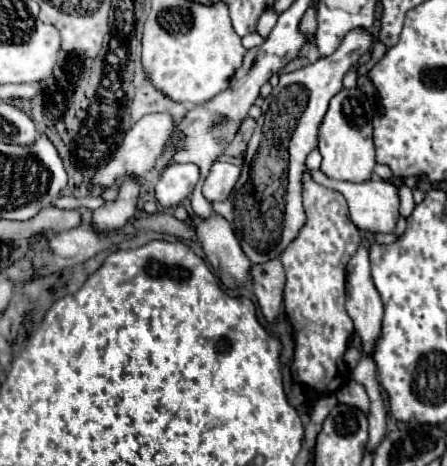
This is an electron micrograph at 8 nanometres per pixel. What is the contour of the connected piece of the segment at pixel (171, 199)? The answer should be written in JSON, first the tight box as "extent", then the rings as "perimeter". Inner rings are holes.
{"extent":[155,163,199,207],"perimeter":[[[195,163],[169,165],[161,175],[155,195],[163,207],[177,207],[183,199],[187,199],[199,181],[199,167]]]}

